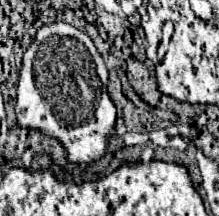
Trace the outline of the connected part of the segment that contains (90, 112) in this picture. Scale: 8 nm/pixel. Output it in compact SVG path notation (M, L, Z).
M66 22L44 24L36 32L32 44L22 56L16 102L18 124L24 128L36 128L48 136L58 138L66 146L70 162L94 162L106 152L106 138L116 122L116 106L108 96L106 84L108 84L106 64L98 54L94 42L84 32Z

